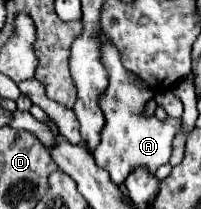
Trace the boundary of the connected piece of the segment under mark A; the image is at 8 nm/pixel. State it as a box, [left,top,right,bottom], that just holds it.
[92,34,182,186]

